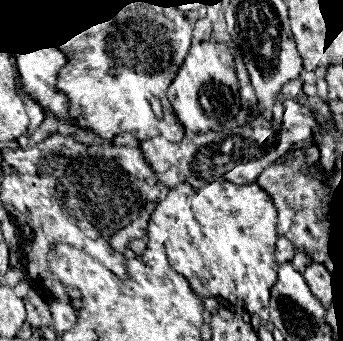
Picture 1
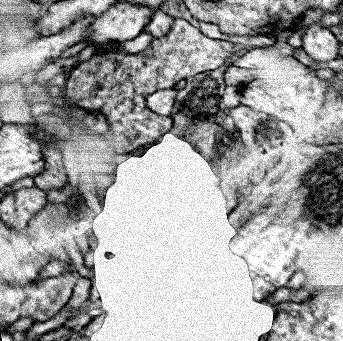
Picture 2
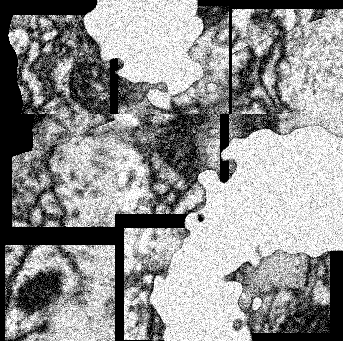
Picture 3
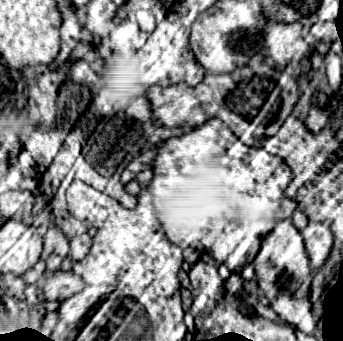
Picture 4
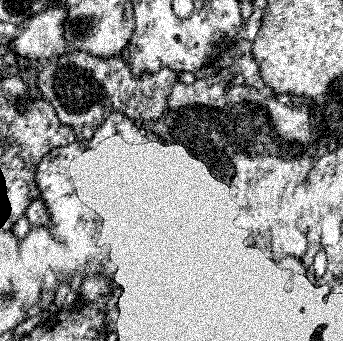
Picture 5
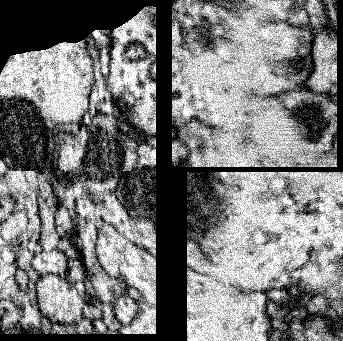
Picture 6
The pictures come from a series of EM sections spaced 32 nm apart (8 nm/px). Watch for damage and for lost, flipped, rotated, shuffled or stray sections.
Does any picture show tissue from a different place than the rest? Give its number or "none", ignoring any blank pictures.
2

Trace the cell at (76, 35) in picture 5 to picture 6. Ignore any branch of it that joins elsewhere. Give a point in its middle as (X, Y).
(273, 61)

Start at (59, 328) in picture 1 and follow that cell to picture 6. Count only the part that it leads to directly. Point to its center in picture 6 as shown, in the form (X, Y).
(125, 309)

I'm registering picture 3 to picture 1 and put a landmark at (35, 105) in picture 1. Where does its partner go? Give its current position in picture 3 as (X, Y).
(267, 71)

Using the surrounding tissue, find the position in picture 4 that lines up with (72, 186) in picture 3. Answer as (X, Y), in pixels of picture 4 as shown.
(266, 191)

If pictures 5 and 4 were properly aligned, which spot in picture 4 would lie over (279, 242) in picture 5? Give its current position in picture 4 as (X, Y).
(24, 206)

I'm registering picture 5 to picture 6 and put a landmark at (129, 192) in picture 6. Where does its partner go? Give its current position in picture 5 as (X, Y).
(215, 171)

